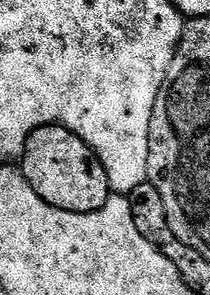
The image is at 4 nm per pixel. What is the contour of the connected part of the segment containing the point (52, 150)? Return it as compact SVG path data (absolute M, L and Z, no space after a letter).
M47 124L30 134L24 147L22 171L37 194L58 210L86 214L104 206L113 195L106 170L92 153L92 147L82 137L68 128L61 128L59 124Z

